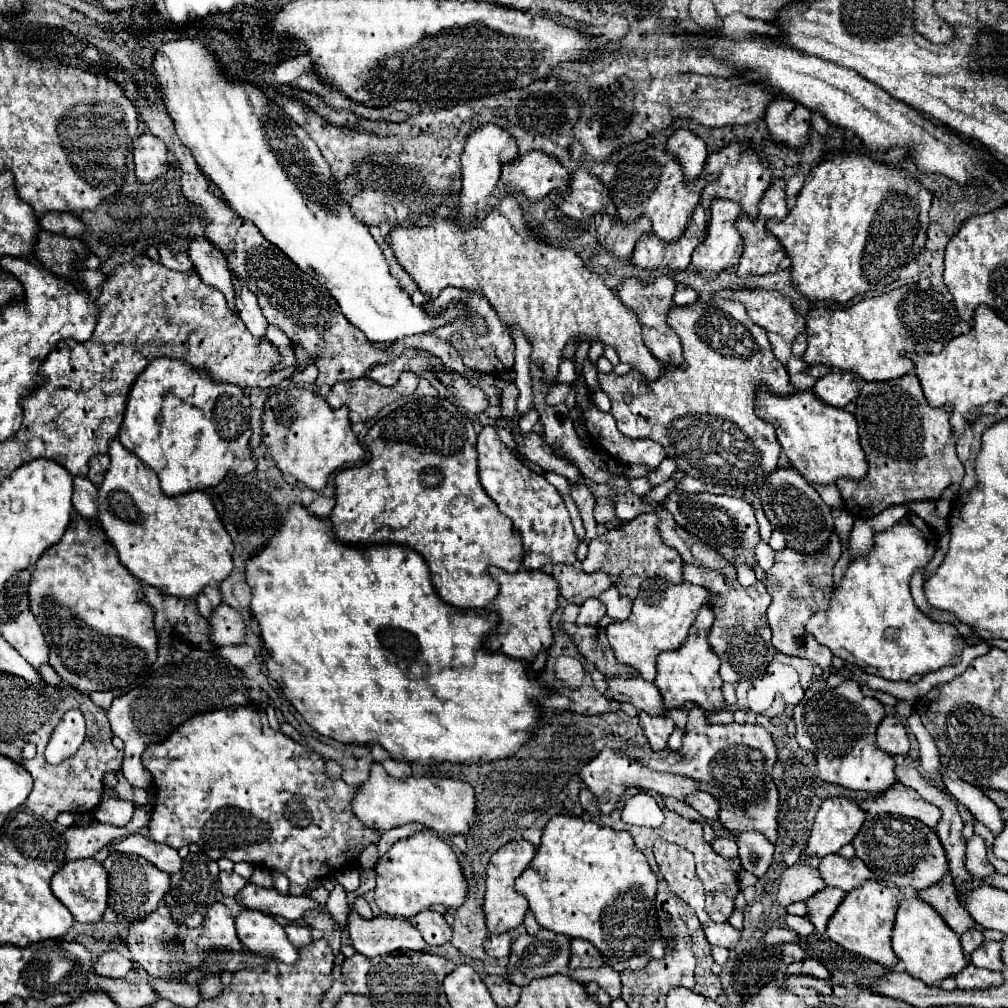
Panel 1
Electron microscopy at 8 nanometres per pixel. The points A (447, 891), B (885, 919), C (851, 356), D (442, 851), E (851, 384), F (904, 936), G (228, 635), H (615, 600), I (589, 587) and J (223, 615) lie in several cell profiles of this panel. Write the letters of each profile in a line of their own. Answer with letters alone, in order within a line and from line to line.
A D
B
C
E
F
G J
H
I

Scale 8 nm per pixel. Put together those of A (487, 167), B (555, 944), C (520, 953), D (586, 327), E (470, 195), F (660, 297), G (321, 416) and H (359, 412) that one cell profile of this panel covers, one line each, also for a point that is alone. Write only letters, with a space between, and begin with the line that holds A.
A E
B C
D
F
G
H

